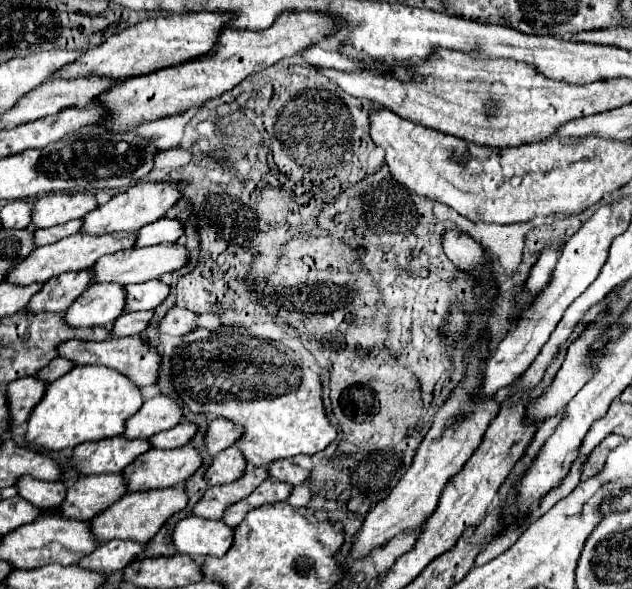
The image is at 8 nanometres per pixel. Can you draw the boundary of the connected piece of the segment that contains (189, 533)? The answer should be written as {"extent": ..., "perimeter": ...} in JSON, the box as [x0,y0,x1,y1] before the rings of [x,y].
{"extent":[171,516,233,556],"perimeter":[[[187,516],[179,520],[171,534],[171,544],[177,552],[199,556],[223,556],[233,542],[233,528],[221,520],[205,520]]]}

